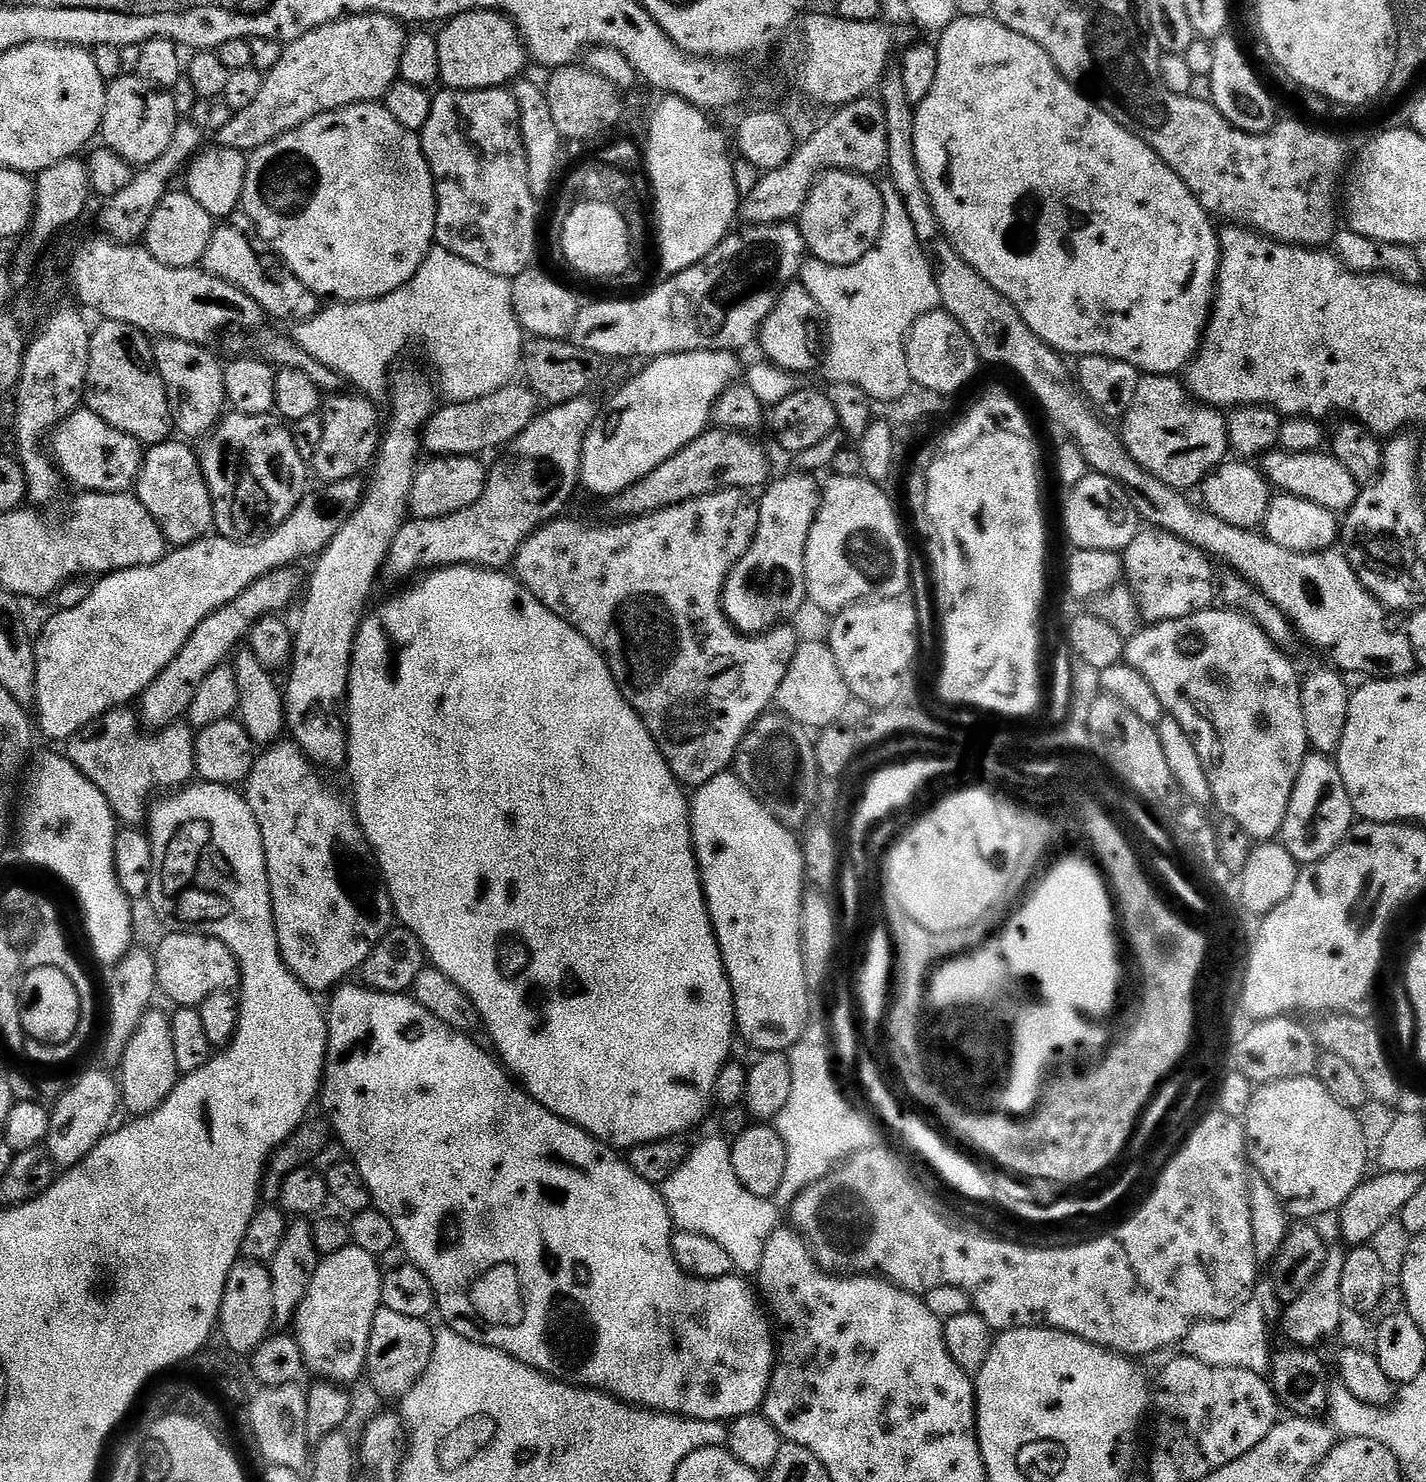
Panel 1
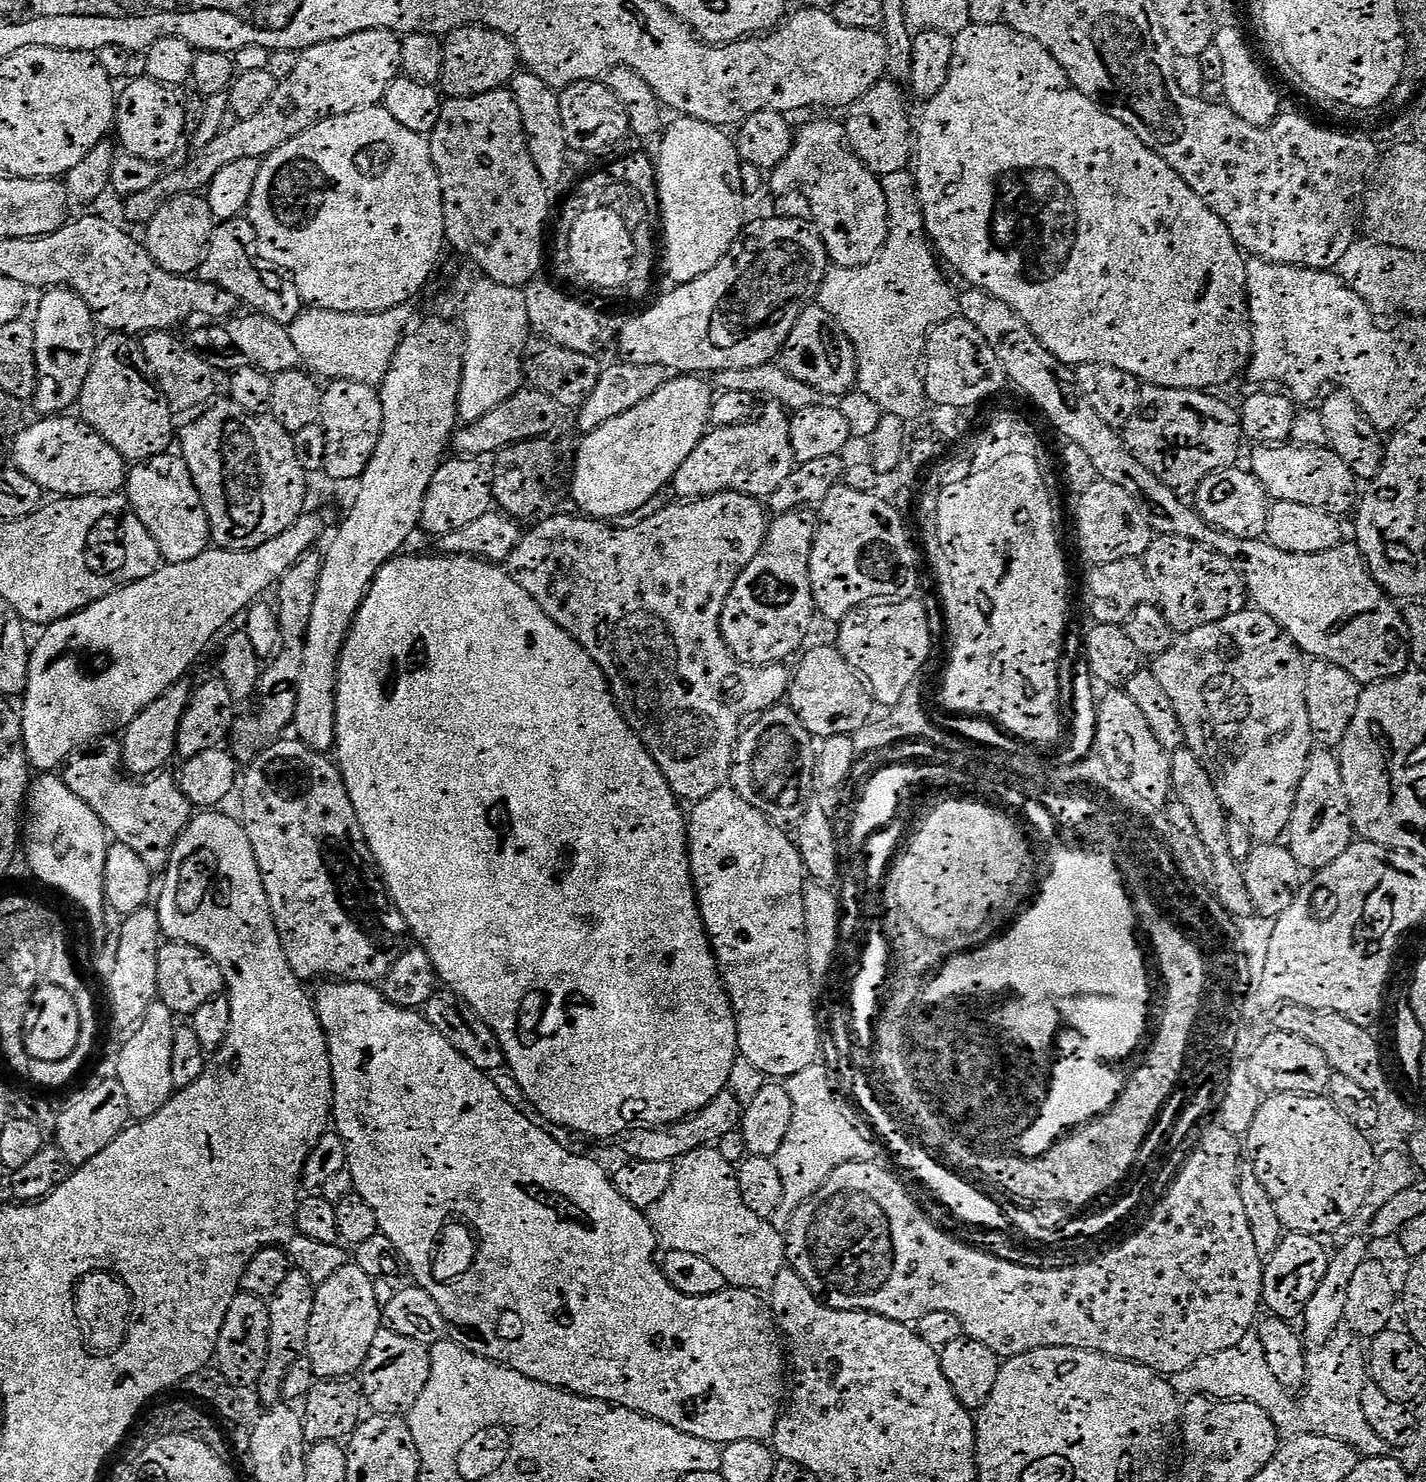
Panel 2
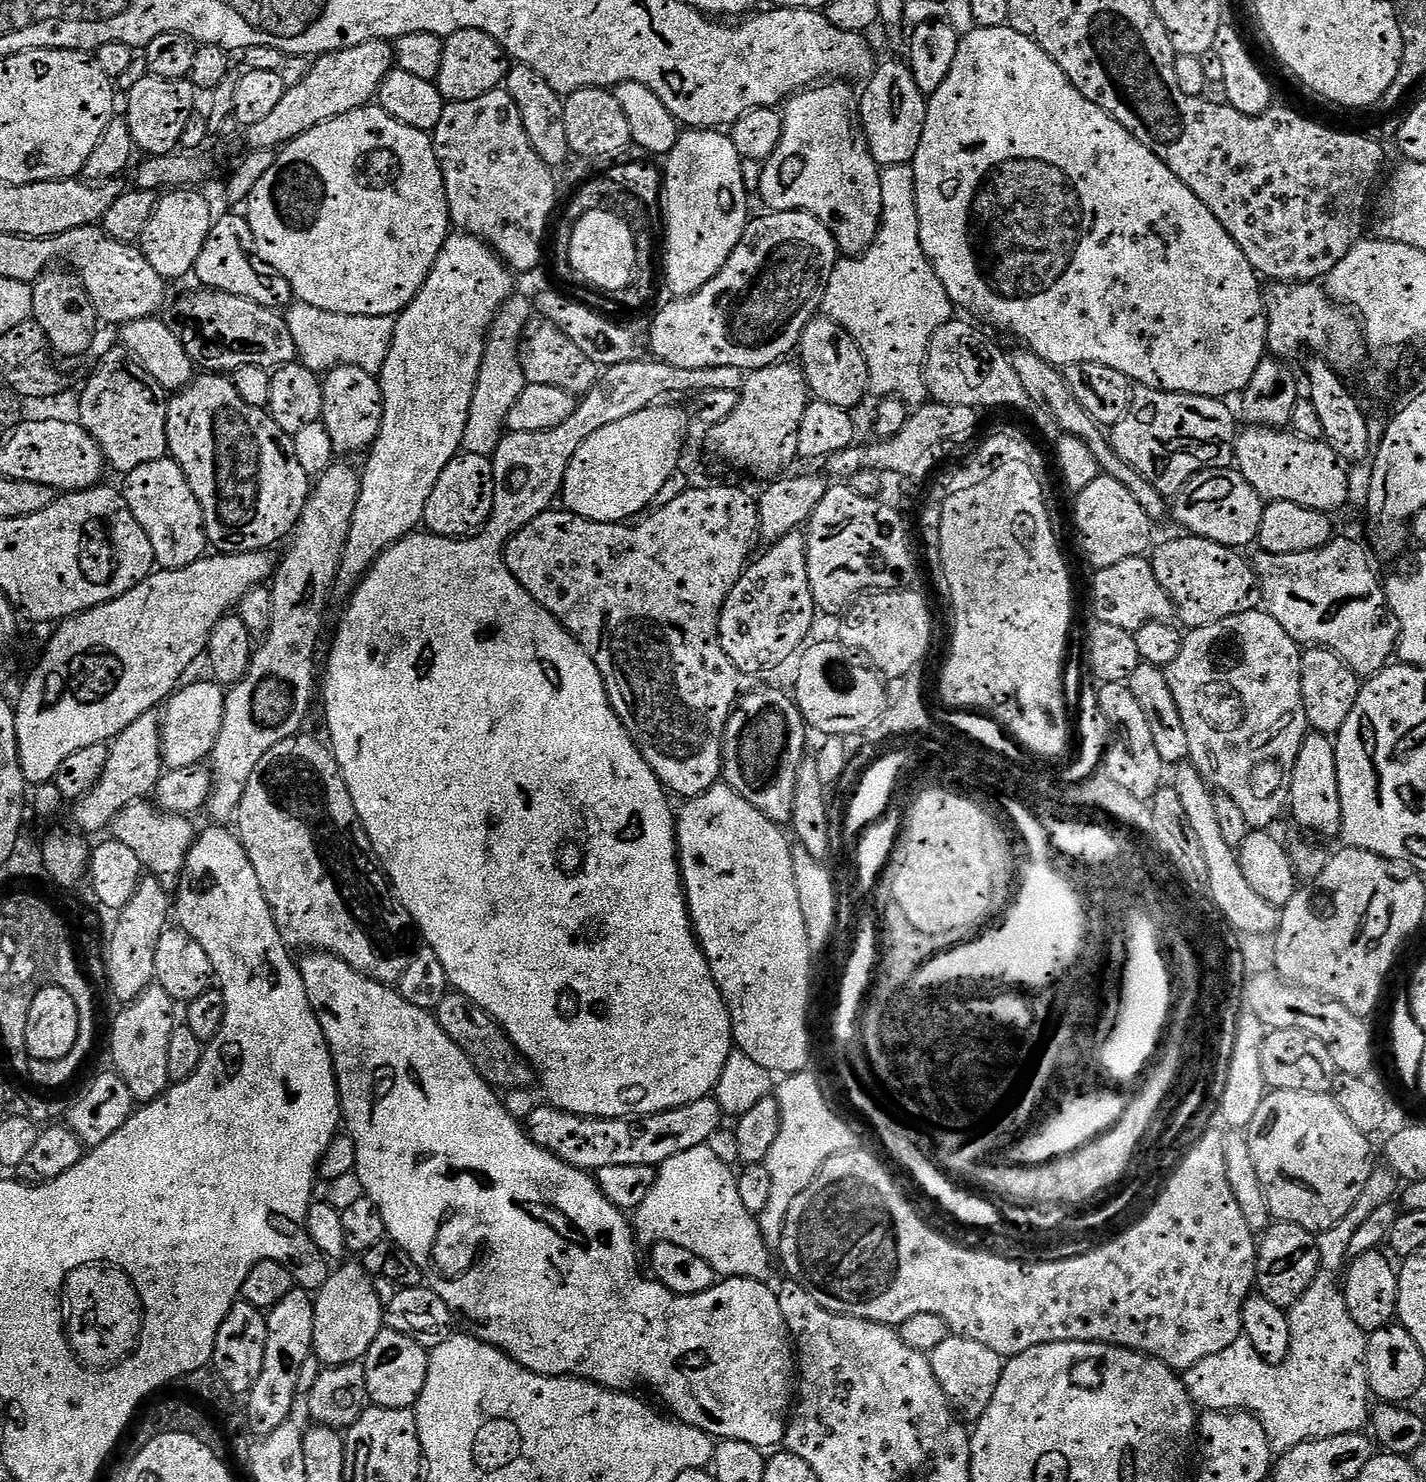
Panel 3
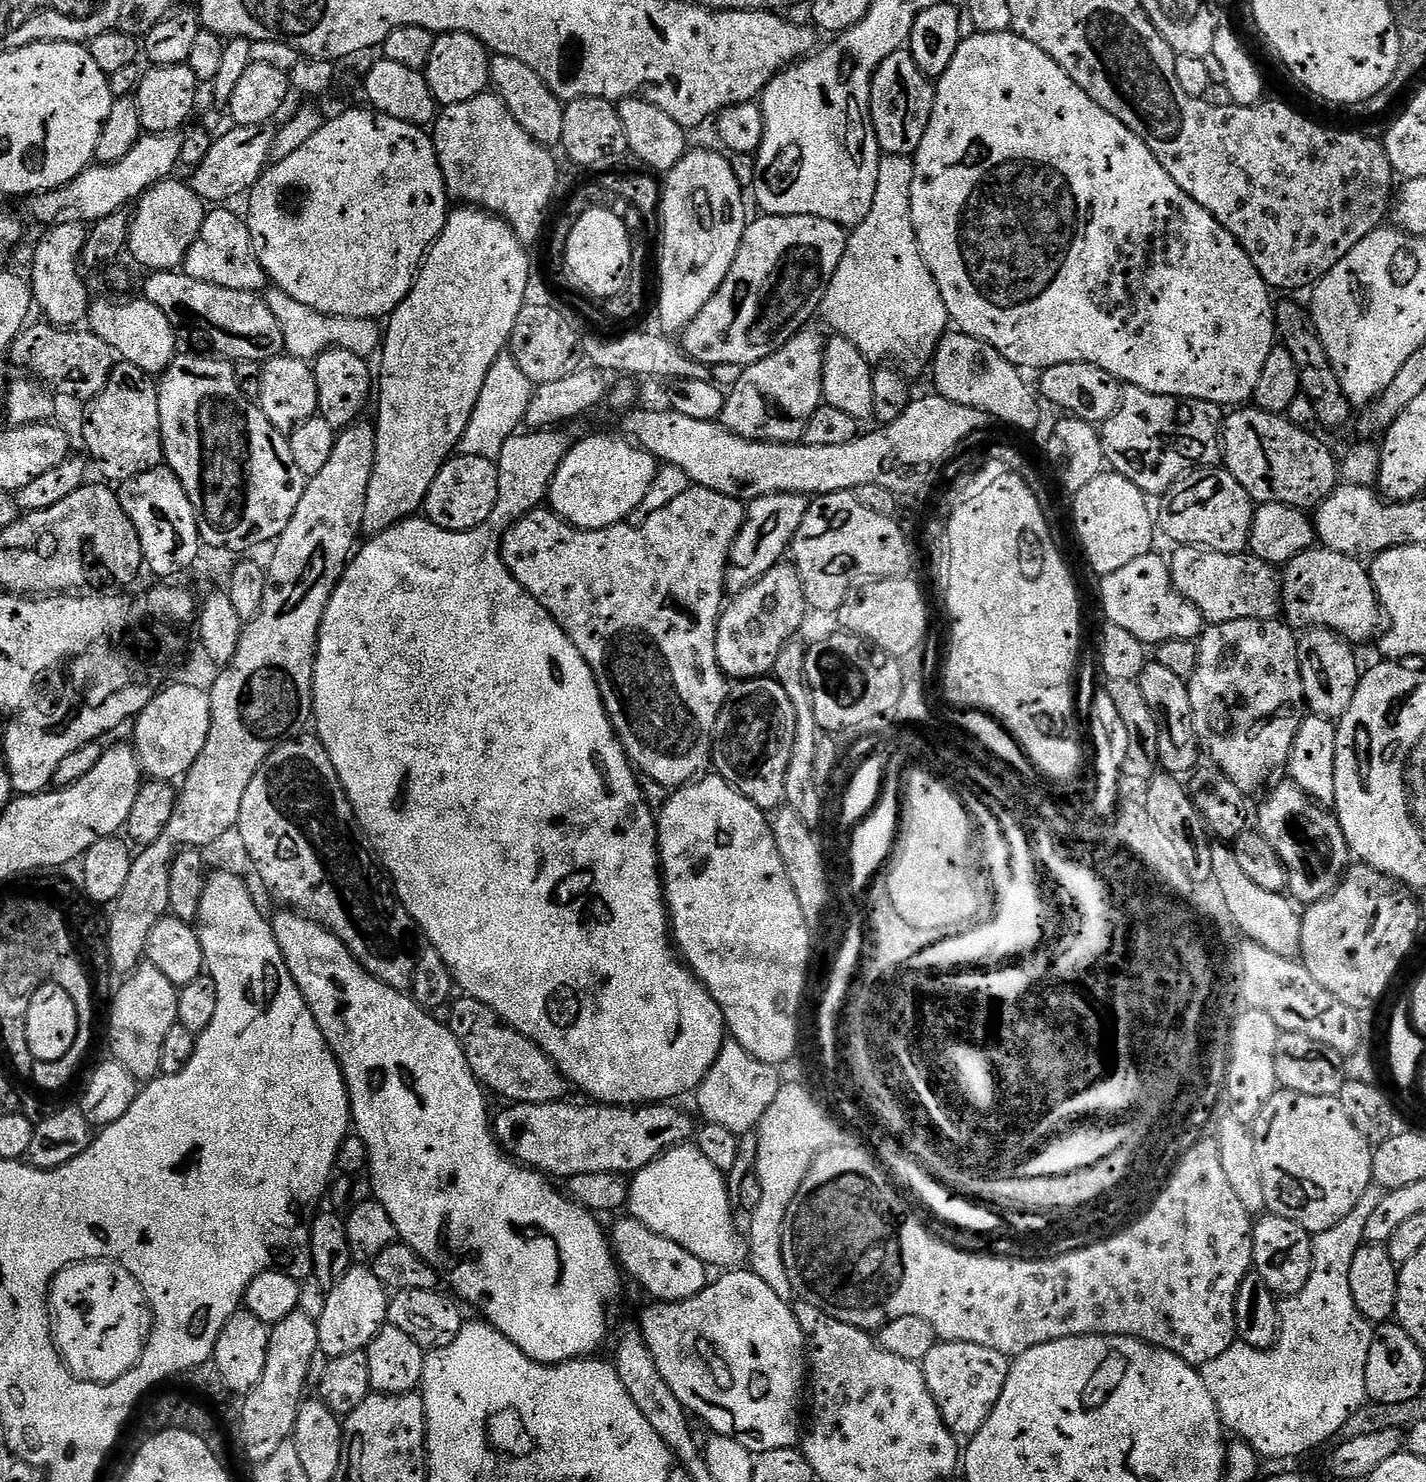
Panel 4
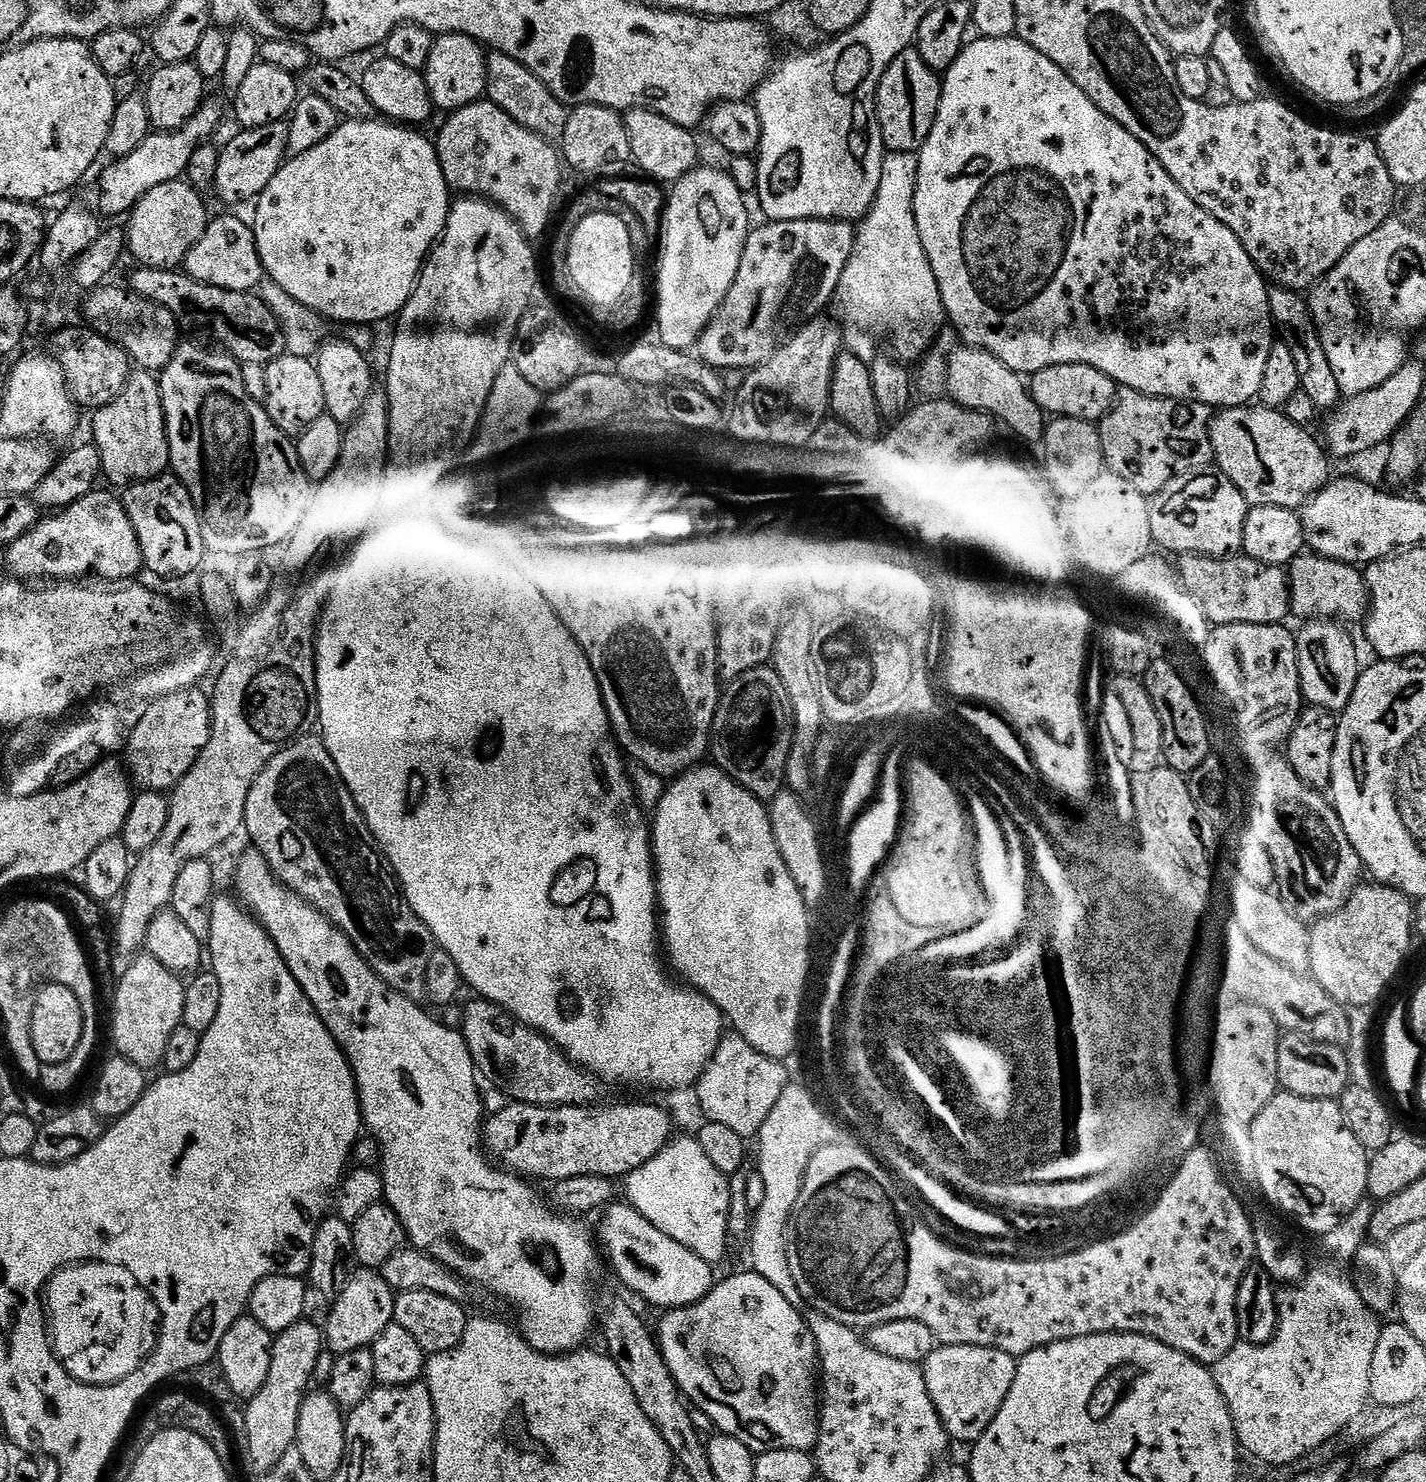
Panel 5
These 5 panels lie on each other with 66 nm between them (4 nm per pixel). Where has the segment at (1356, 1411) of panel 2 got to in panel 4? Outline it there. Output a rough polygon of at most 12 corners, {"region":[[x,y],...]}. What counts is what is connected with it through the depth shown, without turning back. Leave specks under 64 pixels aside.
{"region":[[1281,1299],[1267,1351],[1199,1369],[1229,1433],[1288,1460],[1368,1400],[1355,1305]]}

